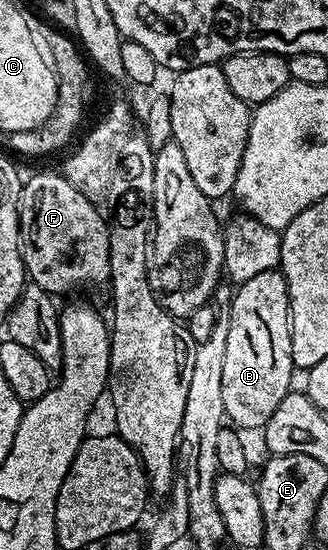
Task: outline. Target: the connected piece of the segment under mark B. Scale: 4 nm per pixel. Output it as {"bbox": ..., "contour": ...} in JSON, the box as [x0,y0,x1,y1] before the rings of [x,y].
{"bbox":[221,270,297,431],"contour":[[[282,270],[260,272],[253,280],[238,283],[229,309],[229,340],[225,340],[225,369],[221,375],[223,412],[240,431],[258,431],[277,412],[277,404],[285,400],[292,389],[291,373],[297,370],[291,351],[289,292]]]}

